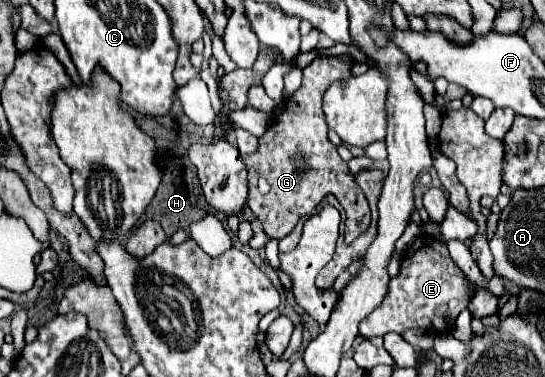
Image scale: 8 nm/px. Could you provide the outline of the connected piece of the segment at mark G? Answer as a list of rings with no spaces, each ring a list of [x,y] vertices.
[[[318,56],[302,72],[304,80],[300,90],[286,102],[286,110],[274,116],[260,138],[258,152],[244,158],[248,168],[248,206],[264,226],[266,236],[288,236],[302,216],[316,210],[320,198],[334,194],[346,213],[345,242],[352,244],[368,230],[370,208],[346,162],[328,140],[328,126],[322,112],[322,94],[326,88],[350,76],[350,56]]]

